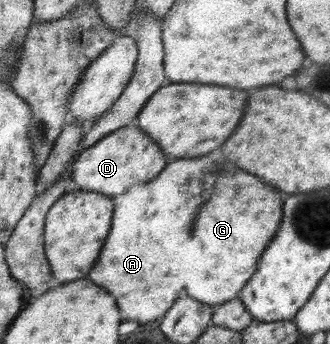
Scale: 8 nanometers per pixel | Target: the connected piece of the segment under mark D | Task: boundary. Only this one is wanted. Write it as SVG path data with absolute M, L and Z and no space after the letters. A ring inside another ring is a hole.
M128 126L113 131L92 146L81 151L73 165L73 181L80 189L108 193L112 197L122 195L136 183L148 183L166 169L166 155L162 149L138 126Z

